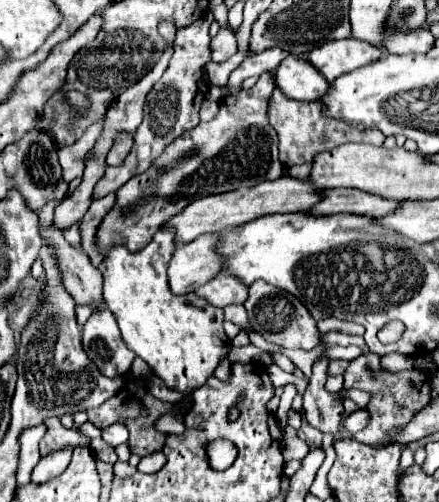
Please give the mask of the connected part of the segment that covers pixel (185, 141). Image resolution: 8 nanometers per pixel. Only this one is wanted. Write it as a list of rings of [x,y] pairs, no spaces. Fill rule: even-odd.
[[[266,71],[252,89],[224,97],[218,115],[210,123],[200,123],[196,129],[180,135],[154,159],[148,171],[120,187],[114,209],[104,217],[96,233],[100,251],[106,253],[112,245],[126,245],[130,251],[138,251],[150,243],[164,219],[184,211],[192,199],[280,179],[284,167],[278,161],[278,137],[266,115],[272,89],[272,71]]]

